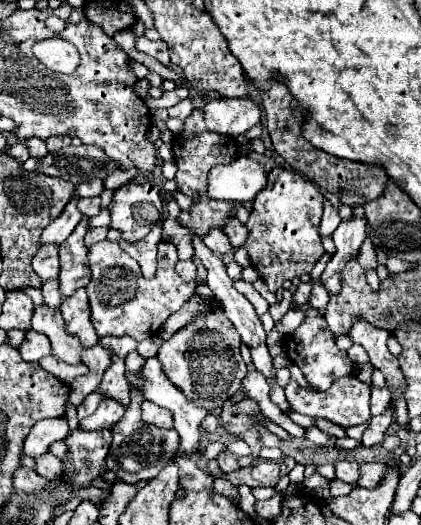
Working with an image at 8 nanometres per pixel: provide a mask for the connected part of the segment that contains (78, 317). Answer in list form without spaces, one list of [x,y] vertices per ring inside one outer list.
[[[78,289],[72,297],[68,297],[62,307],[64,323],[68,325],[68,333],[76,335],[84,347],[94,347],[98,343],[98,335],[90,321],[90,307],[88,307],[88,295],[86,289]]]

